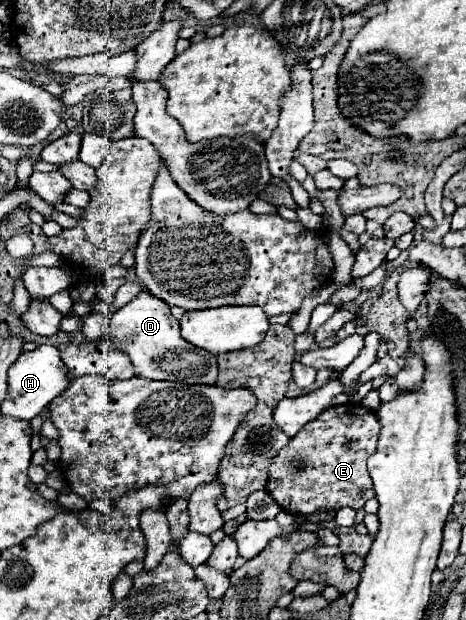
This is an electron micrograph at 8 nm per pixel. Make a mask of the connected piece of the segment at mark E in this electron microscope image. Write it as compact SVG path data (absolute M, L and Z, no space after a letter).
M352 402L330 406L316 420L308 422L302 432L278 452L268 470L266 490L282 510L294 516L336 512L344 506L360 510L370 498L374 498L366 460L376 452L378 434L380 424L370 408Z

